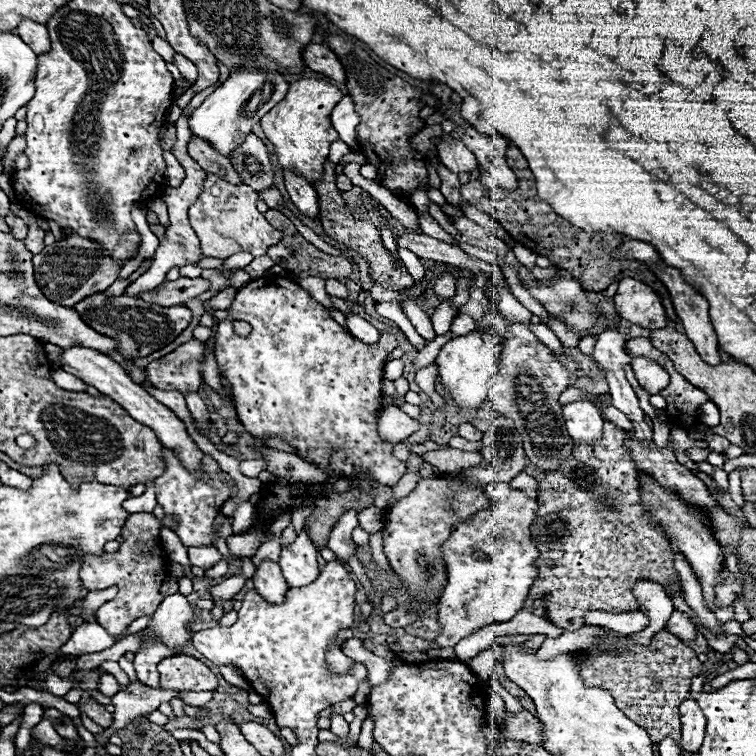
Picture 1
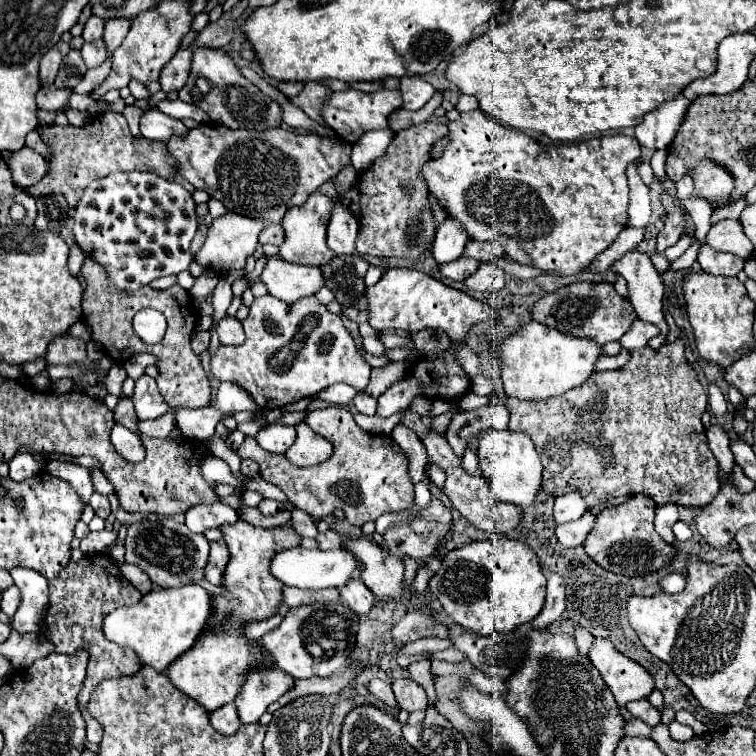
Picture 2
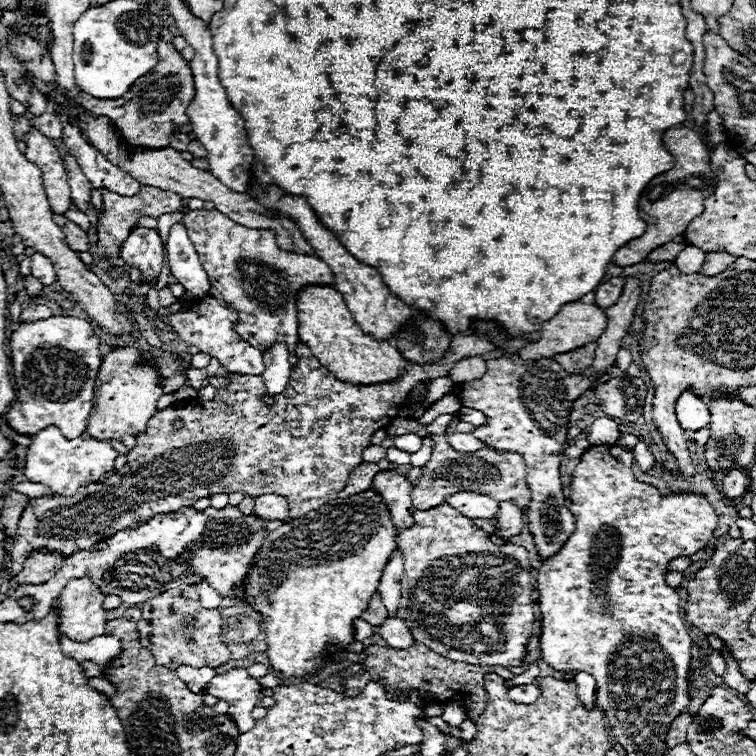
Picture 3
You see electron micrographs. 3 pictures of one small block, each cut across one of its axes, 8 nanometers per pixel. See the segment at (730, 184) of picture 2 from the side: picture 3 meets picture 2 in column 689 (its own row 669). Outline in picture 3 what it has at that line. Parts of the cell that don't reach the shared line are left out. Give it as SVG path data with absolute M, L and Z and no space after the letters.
M182 584L180 588L162 592L154 598L148 598L140 604L142 618L138 622L140 644L148 648L156 664L166 666L170 670L178 668L180 664L188 664L194 668L202 666L224 666L230 660L230 650L224 644L222 636L222 616L218 610L202 608L200 596L194 586Z

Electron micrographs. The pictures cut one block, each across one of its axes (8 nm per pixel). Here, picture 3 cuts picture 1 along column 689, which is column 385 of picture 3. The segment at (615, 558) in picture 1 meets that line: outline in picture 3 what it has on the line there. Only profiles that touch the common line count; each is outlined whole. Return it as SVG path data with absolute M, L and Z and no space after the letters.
M374 592L374 594L372 594L372 600L368 602L368 608L366 608L364 614L362 614L362 618L364 618L368 624L372 624L372 626L380 626L380 624L384 622L386 612L388 612L388 610L386 610L386 606L382 604L380 594Z

